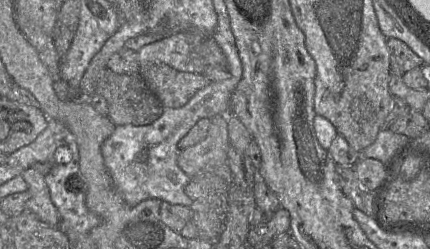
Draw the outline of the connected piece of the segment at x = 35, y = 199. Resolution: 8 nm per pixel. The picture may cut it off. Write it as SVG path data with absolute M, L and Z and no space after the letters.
M32 166L21 174L28 185L29 200L25 209L51 227L59 227L60 214L50 198L45 176Z

